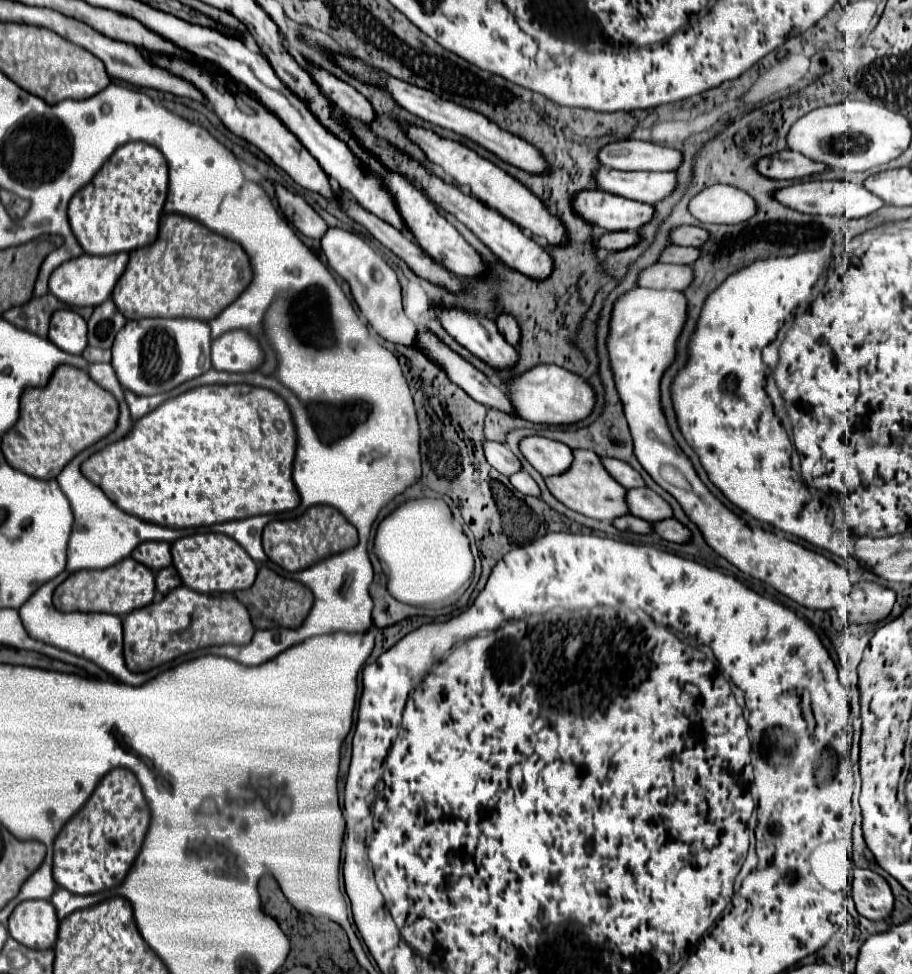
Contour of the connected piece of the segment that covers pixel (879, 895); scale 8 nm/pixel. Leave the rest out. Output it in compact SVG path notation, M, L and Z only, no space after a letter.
M855 869L851 885L859 915L867 917L869 921L881 921L891 915L893 893L881 875L871 869Z

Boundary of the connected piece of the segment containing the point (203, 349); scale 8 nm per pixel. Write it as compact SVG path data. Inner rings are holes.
M137 319L115 337L113 369L121 385L137 395L157 395L211 369L211 329L199 319Z

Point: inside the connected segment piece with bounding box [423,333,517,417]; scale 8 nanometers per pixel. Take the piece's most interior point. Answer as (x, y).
(473, 382)

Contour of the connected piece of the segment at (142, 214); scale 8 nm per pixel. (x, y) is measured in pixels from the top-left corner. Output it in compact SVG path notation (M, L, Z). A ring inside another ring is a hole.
M127 143L99 169L85 189L69 203L69 223L89 255L113 255L151 245L159 233L159 219L167 199L169 167L163 153L147 143Z

